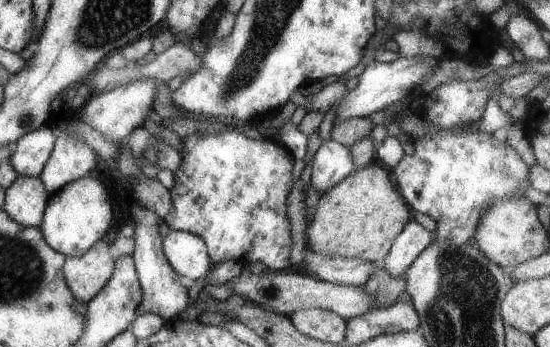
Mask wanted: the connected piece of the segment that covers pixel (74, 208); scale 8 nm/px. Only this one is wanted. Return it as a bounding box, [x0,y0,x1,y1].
[39,174,112,257]

